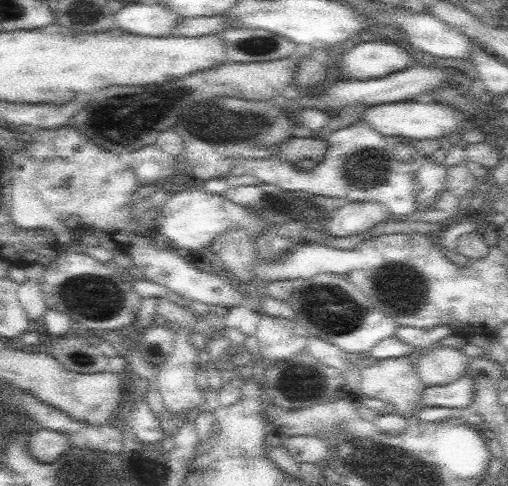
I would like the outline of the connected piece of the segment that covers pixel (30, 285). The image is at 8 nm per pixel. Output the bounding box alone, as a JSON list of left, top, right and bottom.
[17,263,49,324]

